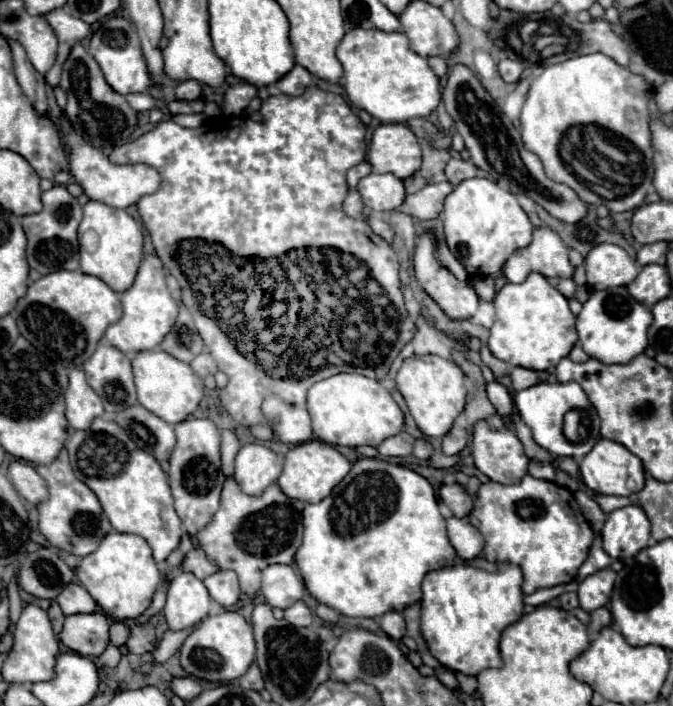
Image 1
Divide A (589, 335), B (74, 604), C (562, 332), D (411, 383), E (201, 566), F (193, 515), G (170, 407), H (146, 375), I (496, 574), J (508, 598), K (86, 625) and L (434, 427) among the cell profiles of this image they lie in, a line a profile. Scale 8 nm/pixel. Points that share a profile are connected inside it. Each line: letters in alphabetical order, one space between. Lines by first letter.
A
B
C
D L
E
F
G H
I J
K

